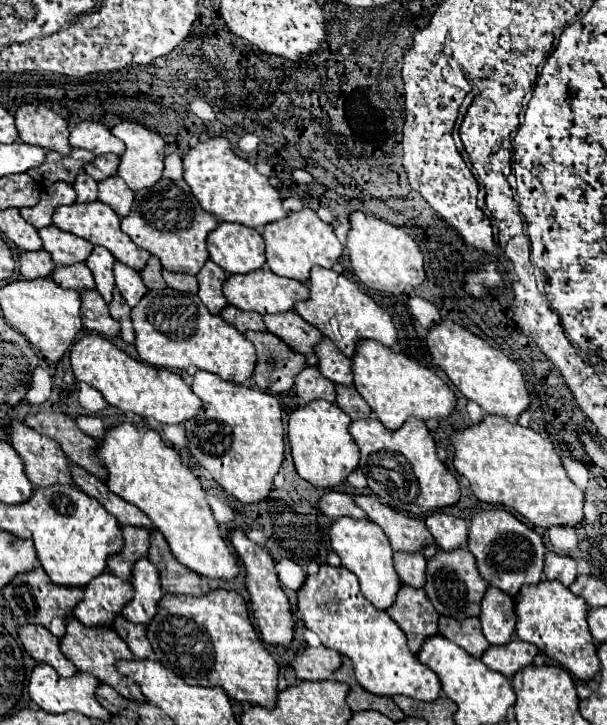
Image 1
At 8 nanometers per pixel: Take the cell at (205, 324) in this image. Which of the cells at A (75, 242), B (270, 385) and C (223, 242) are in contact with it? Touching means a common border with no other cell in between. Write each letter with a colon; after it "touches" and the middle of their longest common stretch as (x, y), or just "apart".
A: apart
B: touches (255, 353)
C: apart

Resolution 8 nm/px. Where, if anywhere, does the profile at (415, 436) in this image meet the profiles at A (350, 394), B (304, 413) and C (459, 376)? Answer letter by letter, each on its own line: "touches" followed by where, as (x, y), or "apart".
A: touches (363, 418)
B: touches (356, 443)
C: apart

